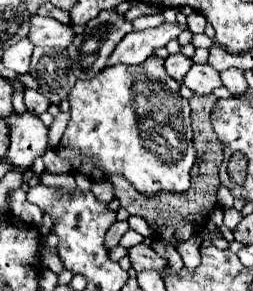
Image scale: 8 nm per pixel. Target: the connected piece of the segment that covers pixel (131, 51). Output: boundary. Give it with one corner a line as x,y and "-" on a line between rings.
162,23
156,29
146,31
132,31
128,33
114,49
112,57
106,65
126,63
126,65
140,65
148,57
154,55
156,49
164,47
168,41
176,39
184,29
178,23

